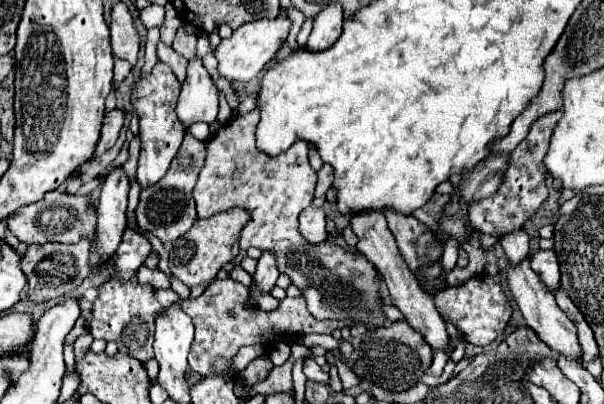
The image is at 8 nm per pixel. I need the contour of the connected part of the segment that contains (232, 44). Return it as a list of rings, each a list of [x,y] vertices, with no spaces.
[[[275,17],[275,19],[257,19],[243,23],[231,39],[223,39],[221,45],[215,51],[215,57],[219,61],[219,73],[227,79],[237,79],[237,81],[249,81],[259,75],[259,71],[277,55],[281,45],[285,43],[287,35],[291,29],[291,19],[285,17]]]

